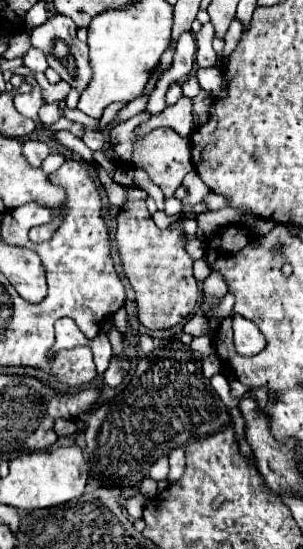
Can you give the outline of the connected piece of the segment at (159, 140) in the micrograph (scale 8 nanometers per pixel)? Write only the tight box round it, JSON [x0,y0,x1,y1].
[130,129,194,197]

